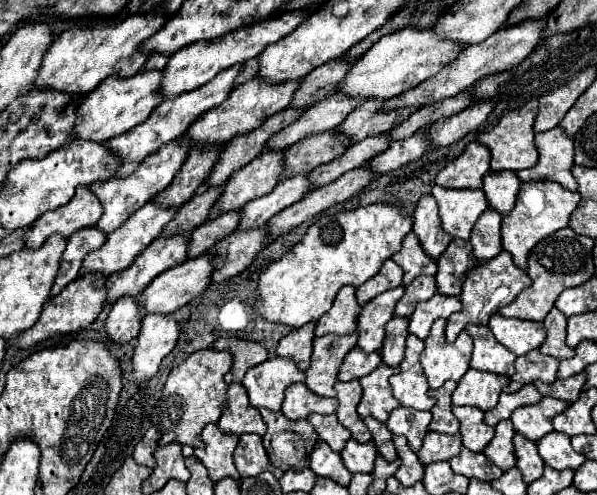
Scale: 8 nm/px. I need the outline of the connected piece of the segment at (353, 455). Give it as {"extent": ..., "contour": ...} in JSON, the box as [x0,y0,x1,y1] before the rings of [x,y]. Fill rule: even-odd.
{"extent":[340,438,378,474],"contour":[[[350,438],[344,446],[344,450],[340,452],[340,456],[342,456],[346,468],[352,474],[356,474],[356,472],[372,472],[378,452],[376,452],[376,446],[372,440],[366,444],[360,444]]]}

